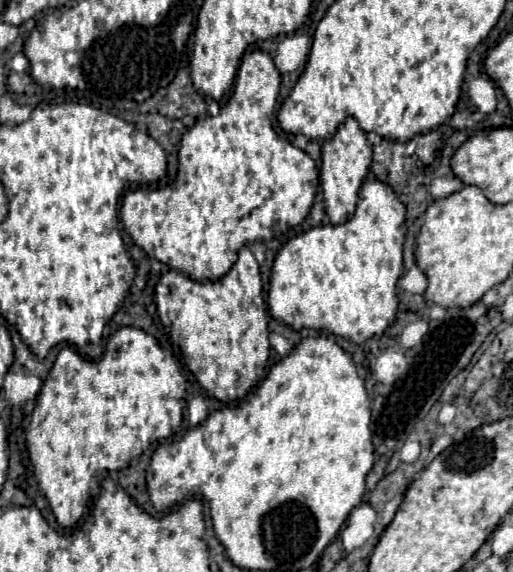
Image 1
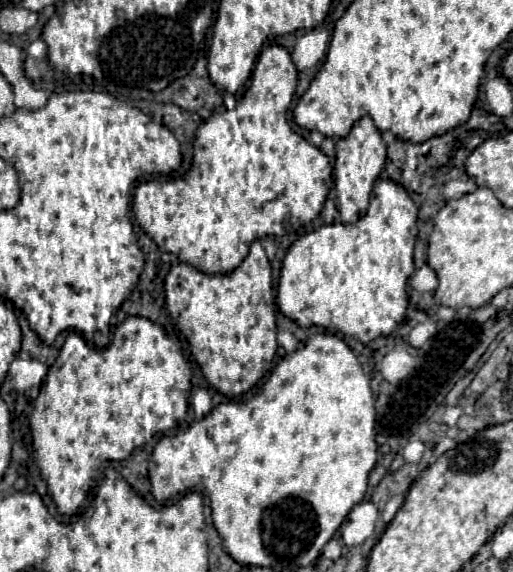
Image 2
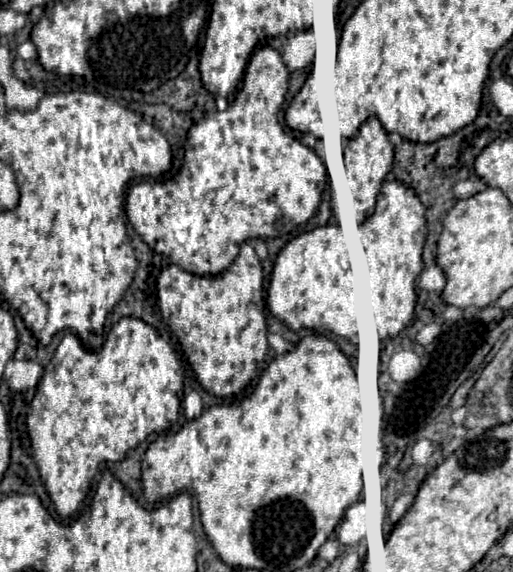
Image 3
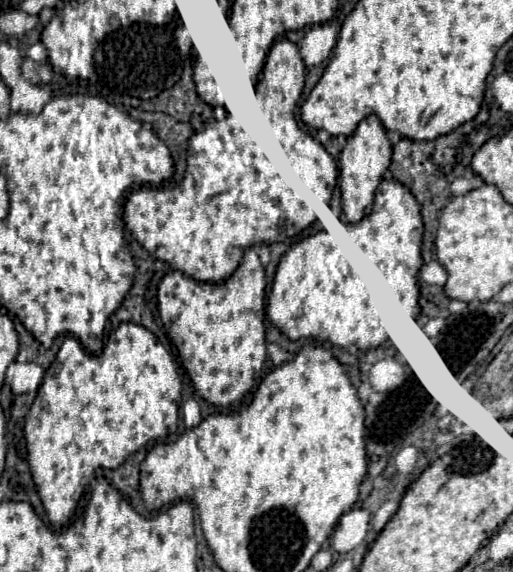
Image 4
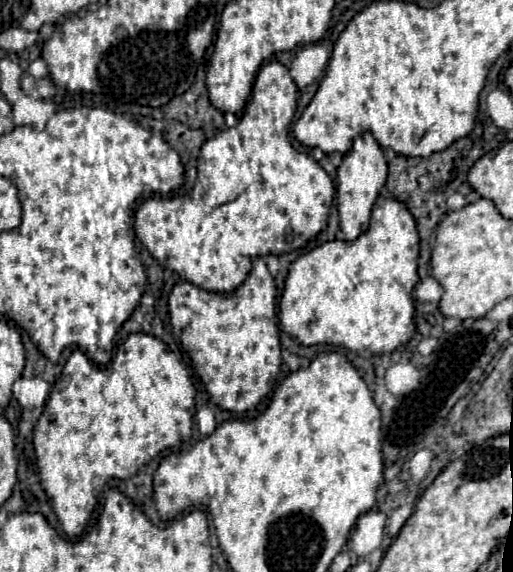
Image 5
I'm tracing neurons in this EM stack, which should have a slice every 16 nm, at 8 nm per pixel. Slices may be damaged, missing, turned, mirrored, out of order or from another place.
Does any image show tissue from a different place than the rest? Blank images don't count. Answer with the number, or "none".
none

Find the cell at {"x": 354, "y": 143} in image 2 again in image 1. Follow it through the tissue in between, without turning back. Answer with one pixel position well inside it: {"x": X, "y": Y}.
{"x": 346, "y": 158}

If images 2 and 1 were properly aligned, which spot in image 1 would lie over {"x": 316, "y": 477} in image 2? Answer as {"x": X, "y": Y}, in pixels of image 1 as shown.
{"x": 314, "y": 481}

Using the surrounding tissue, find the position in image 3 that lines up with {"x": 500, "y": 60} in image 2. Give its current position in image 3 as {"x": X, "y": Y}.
{"x": 504, "y": 60}

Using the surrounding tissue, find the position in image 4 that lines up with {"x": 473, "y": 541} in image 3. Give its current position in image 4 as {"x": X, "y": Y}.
{"x": 458, "y": 545}

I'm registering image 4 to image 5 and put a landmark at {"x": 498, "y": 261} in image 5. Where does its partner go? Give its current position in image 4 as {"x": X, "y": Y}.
{"x": 502, "y": 246}

